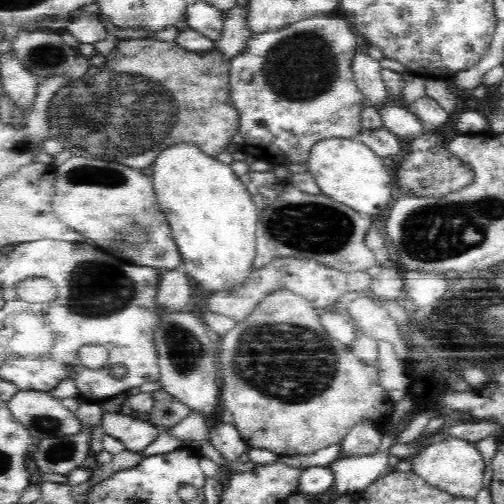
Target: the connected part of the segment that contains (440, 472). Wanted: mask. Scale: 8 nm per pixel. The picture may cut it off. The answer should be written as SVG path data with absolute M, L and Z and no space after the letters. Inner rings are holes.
M448 437L441 442L428 445L420 454L410 459L413 471L421 476L428 484L446 491L456 497L468 497L474 499L482 490L482 476L485 465L480 450L475 443L461 438Z

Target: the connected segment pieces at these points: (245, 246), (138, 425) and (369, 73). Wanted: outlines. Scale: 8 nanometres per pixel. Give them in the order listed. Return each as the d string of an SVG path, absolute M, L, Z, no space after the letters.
M192 141L174 143L159 150L153 161L153 188L160 208L164 209L168 224L172 227L175 244L183 255L184 268L202 290L214 293L241 285L252 274L252 262L256 258L256 227L259 222L259 208L246 185L232 170L230 164L218 161L216 157L203 152L198 143Z
M104 412L102 427L106 434L122 441L128 451L143 451L159 435L159 430L150 423L130 418L128 415L118 412Z
M359 48L352 62L352 70L357 87L364 93L372 106L384 106L387 103L389 89L382 80L380 63Z

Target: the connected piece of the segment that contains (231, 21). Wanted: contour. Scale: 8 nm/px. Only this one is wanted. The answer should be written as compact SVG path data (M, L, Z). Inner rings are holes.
M247 4L229 9L221 37L215 41L216 50L221 50L231 60L245 52L246 42L250 38L250 29L245 25L246 13Z

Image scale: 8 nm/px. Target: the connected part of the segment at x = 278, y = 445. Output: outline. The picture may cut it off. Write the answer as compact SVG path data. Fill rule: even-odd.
M278 290L266 295L254 308L246 319L237 321L234 328L231 328L218 342L218 370L221 380L220 402L224 409L232 413L234 417L233 425L240 432L240 436L249 444L250 447L262 448L271 451L275 455L300 456L309 453L316 453L322 448L327 448L348 435L348 432L355 428L360 422L368 421L372 426L388 421L392 416L392 402L389 400L387 392L380 383L378 377L378 367L370 366L358 359L352 352L350 345L342 344L332 338L321 325L319 315L315 308L305 298L295 295L292 291Z

